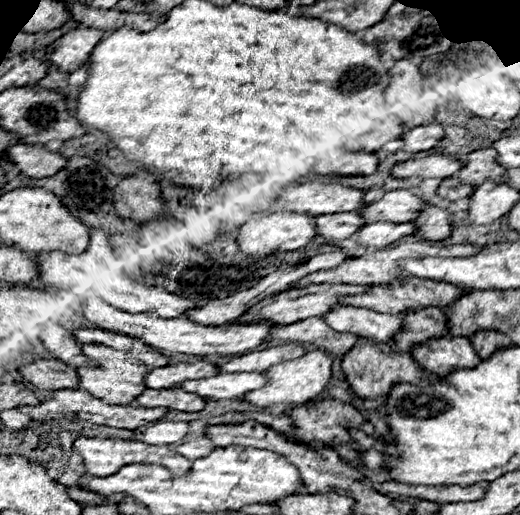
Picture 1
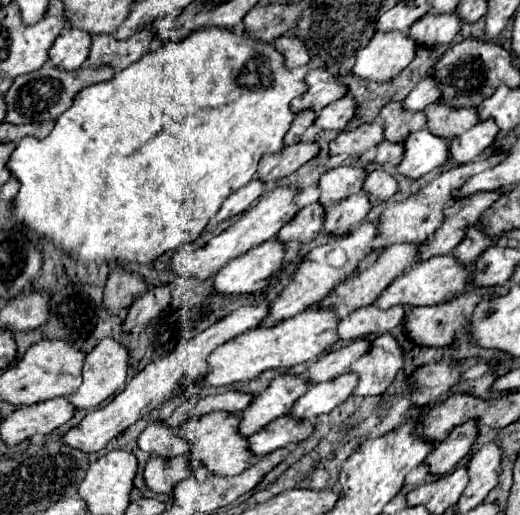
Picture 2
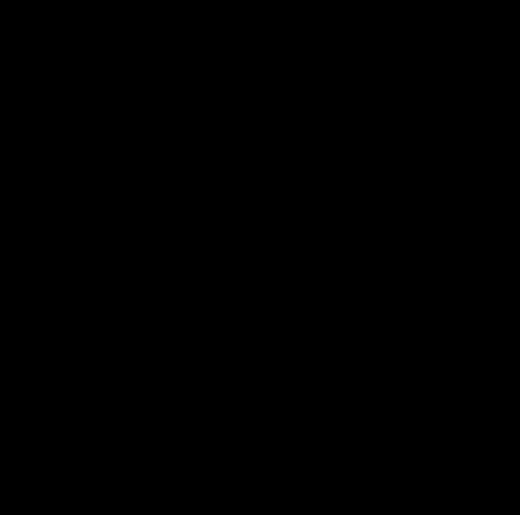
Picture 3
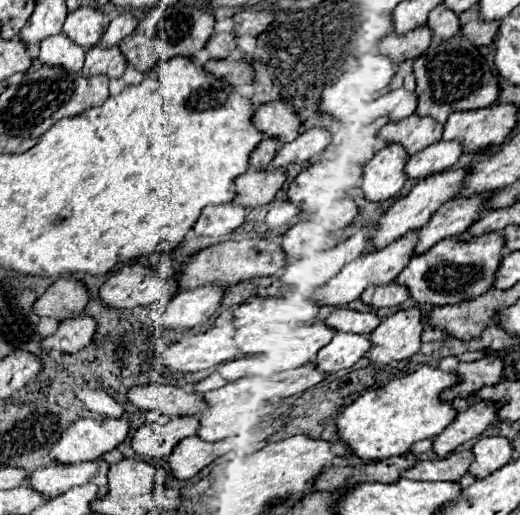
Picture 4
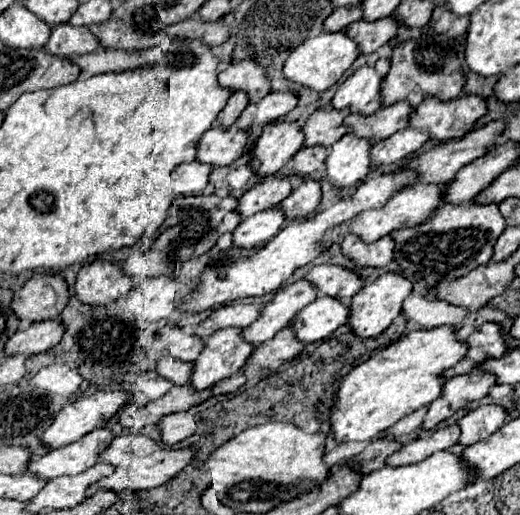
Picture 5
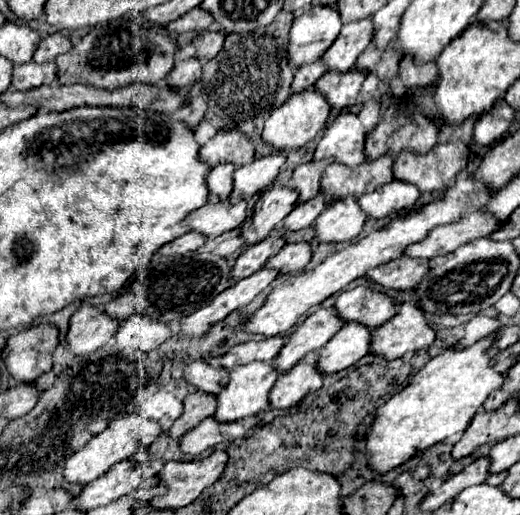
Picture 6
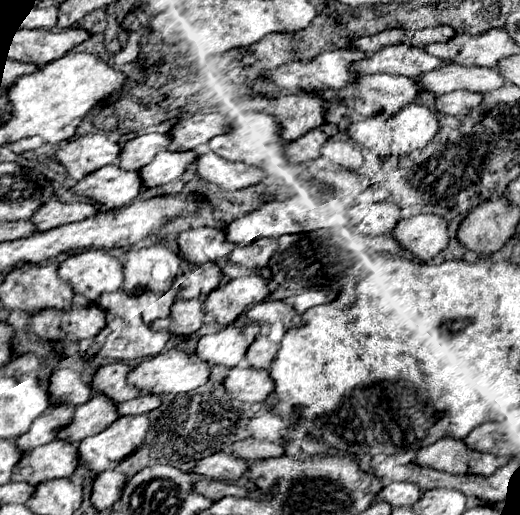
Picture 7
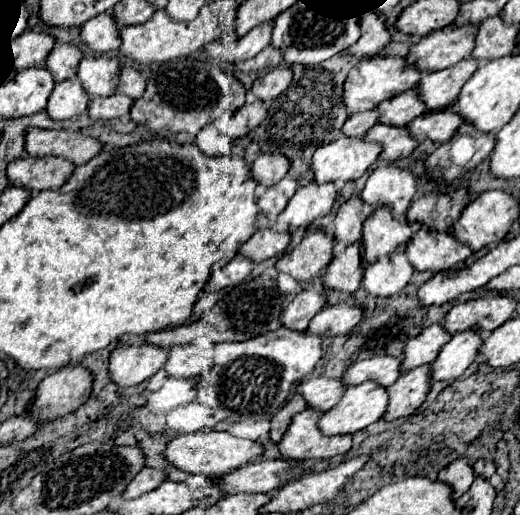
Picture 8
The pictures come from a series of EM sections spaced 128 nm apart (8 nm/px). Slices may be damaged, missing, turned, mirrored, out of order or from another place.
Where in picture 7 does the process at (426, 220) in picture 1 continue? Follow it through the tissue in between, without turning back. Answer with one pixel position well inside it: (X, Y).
(195, 245)

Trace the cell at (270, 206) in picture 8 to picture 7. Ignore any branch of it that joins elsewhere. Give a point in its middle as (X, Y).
(262, 353)

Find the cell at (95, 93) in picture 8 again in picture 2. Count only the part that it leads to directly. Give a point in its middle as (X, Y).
(89, 8)

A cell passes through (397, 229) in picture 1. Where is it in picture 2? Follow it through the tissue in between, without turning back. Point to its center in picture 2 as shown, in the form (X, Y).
(354, 210)

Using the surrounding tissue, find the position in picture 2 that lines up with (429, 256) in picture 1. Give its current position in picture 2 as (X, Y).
(411, 201)

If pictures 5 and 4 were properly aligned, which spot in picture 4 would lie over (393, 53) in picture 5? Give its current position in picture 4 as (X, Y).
(413, 78)

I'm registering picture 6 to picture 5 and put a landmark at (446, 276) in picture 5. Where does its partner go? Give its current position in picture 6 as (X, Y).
(454, 316)

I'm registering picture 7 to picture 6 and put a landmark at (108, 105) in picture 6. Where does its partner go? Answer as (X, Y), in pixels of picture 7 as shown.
(328, 457)

